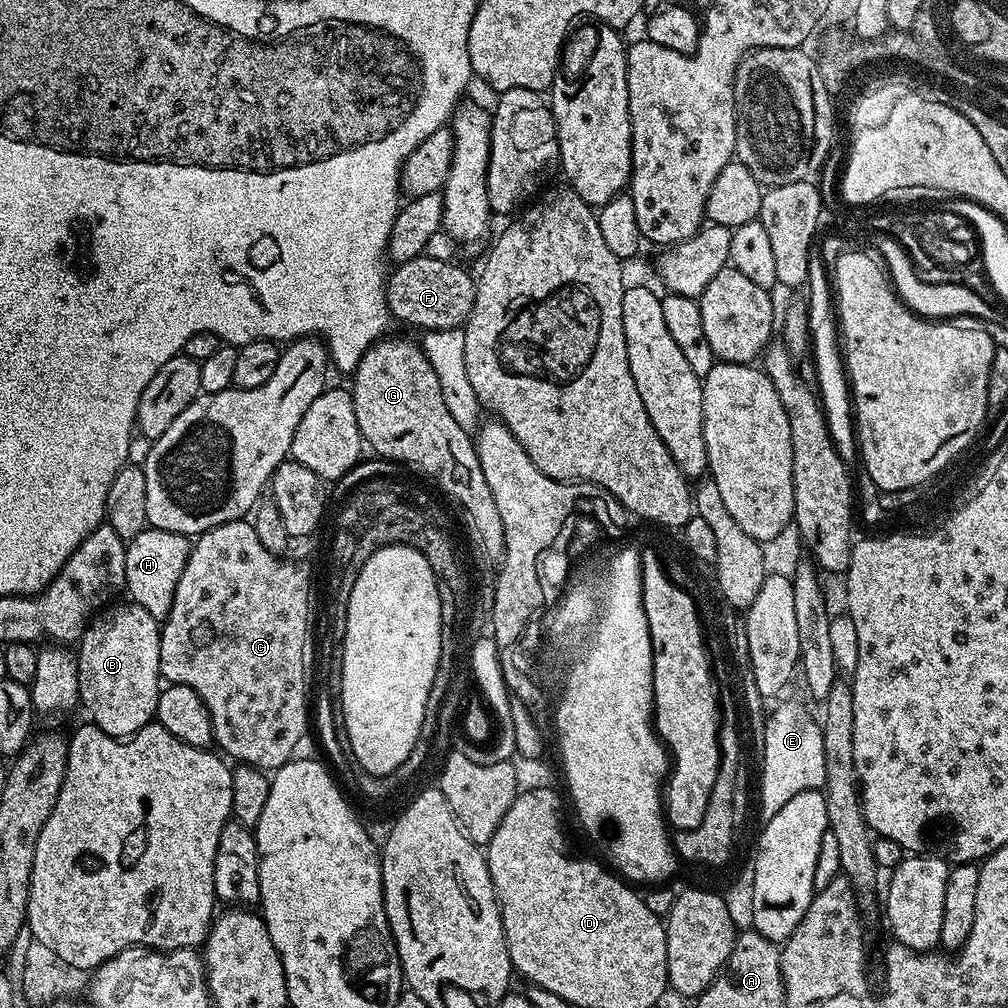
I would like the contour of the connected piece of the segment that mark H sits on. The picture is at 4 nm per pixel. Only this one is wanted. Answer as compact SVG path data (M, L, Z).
M151 526L127 541L124 588L132 595L129 596L131 603L142 606L142 610L150 610L155 620L163 621L174 602L174 590L178 590L178 578L182 578L182 570L186 570L190 553L189 537Z

